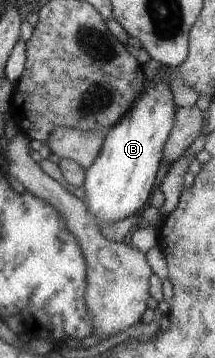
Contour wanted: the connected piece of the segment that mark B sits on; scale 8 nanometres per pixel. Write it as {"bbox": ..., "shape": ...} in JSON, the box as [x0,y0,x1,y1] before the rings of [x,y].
{"bbox":[82,82,177,226],"shape":[[[148,82],[146,90],[132,104],[132,110],[128,110],[128,114],[124,114],[124,118],[120,118],[120,122],[116,122],[112,128],[108,129],[98,158],[94,160],[92,166],[85,170],[85,180],[82,186],[85,190],[86,210],[92,218],[96,218],[99,226],[112,225],[125,220],[150,205],[151,195],[156,190],[156,177],[162,163],[164,144],[172,130],[172,118],[174,118],[177,108],[172,90],[168,85],[162,84],[162,82],[156,82],[156,84]]]}

